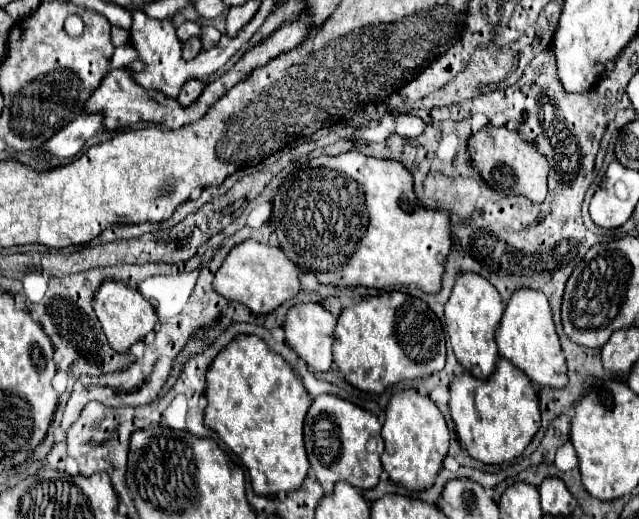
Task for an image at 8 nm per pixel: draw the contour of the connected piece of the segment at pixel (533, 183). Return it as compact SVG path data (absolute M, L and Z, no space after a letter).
M484 127L482 131L478 133L472 133L472 137L468 139L468 153L472 157L472 161L478 165L480 169L480 175L484 177L484 181L498 193L502 195L524 195L528 197L530 201L534 203L542 203L544 197L546 197L546 177L548 177L548 171L550 171L550 163L548 159L544 159L544 155L540 155L536 151L534 145L526 143L520 139L520 135L516 131L508 131L506 127Z

